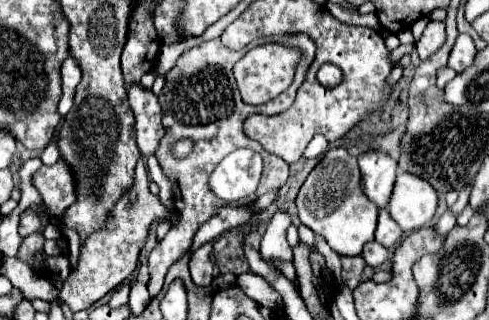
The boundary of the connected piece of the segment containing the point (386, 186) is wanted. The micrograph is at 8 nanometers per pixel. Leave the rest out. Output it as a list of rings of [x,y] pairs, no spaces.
[[[368,151],[358,159],[364,195],[378,207],[386,207],[396,179],[396,161],[382,151]]]

